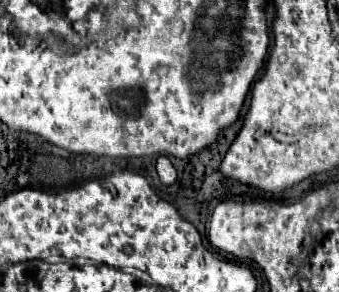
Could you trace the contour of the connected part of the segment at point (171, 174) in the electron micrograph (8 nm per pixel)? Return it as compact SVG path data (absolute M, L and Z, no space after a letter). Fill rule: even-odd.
M166 156L157 157L157 173L159 173L159 179L163 185L173 185L177 179L175 167L171 165L171 161Z

